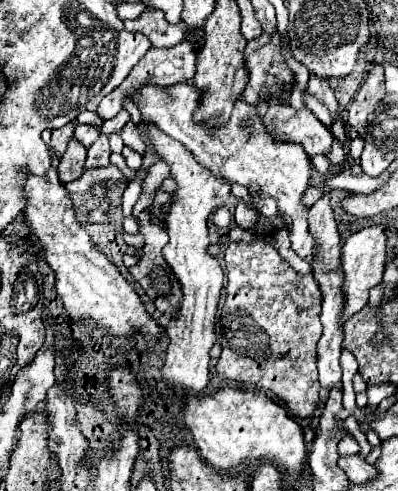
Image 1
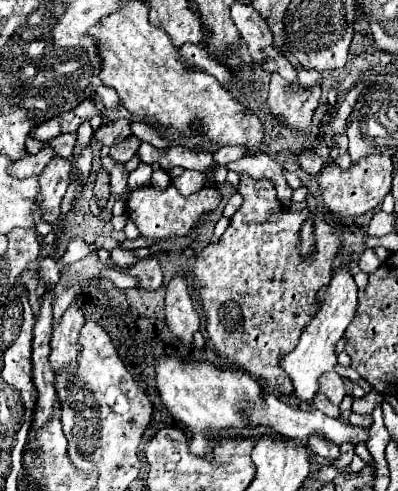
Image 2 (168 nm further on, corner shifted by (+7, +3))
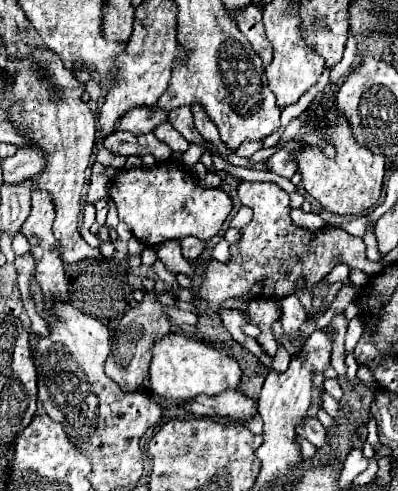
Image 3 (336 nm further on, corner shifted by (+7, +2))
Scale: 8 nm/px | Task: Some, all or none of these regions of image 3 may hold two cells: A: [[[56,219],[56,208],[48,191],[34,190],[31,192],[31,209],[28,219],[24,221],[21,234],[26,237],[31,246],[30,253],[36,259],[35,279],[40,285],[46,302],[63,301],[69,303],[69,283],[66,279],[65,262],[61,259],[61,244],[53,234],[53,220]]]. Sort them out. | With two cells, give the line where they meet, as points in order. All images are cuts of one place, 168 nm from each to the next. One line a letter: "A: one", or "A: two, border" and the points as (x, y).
A: one

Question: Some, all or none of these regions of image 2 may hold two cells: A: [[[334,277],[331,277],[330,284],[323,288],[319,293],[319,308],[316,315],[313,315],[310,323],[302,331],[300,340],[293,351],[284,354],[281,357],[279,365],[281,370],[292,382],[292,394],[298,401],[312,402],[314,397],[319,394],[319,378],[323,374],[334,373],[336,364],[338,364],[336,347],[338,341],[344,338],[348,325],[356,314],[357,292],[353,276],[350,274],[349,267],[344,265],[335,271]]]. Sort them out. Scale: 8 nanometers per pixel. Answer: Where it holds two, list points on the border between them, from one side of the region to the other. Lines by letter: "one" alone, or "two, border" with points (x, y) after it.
A: one

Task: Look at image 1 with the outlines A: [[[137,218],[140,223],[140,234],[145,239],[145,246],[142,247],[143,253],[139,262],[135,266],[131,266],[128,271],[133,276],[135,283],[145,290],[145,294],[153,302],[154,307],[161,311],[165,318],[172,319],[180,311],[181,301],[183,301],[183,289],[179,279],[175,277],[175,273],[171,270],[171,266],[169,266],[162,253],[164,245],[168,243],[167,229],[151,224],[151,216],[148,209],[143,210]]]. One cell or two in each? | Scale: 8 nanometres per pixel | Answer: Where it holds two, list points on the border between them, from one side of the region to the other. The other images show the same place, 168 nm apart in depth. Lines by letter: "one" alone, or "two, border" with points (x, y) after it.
A: one

